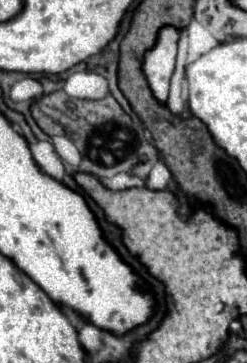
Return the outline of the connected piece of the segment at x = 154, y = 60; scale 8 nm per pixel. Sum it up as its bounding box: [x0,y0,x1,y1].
[143,26,179,102]

